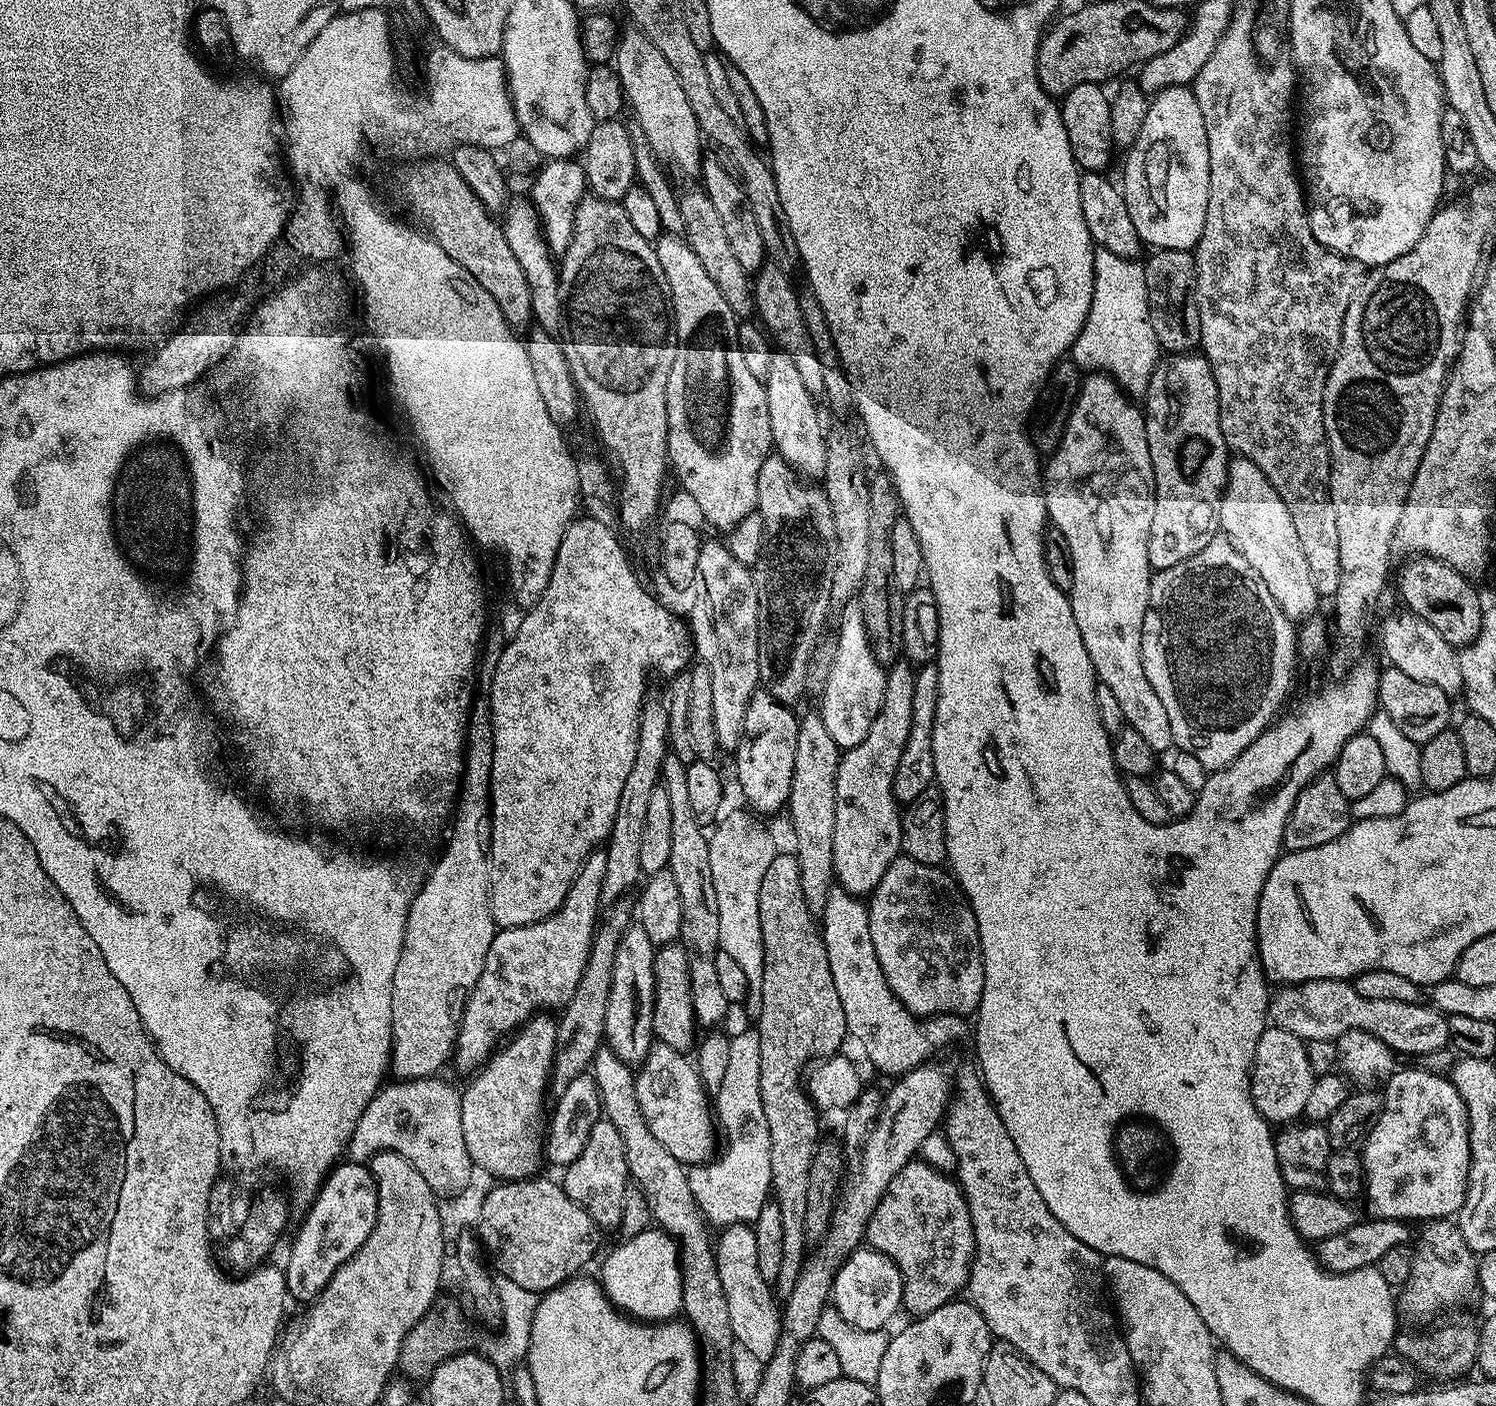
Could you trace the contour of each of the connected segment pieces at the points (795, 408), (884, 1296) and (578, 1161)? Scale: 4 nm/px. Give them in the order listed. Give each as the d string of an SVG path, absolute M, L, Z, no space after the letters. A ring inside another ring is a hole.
M779 350L773 351L770 370L766 370L766 379L762 383L766 390L766 410L770 414L770 434L775 451L801 476L823 477L828 449L826 428L820 425L820 412L816 409L817 397L806 390L794 367L792 356Z
M861 1246L841 1263L832 1283L830 1300L842 1318L858 1330L883 1329L887 1325L887 1320L896 1311L898 1313L901 1311L904 1302L904 1283L900 1268L886 1254L867 1246Z
M601 1118L594 1122L594 1130L590 1130L590 1138L586 1138L586 1146L582 1146L582 1154L574 1158L564 1169L562 1186L566 1194L602 1230L618 1229L622 1215L622 1198L625 1197L626 1188L630 1185L628 1167L626 1166L626 1150L622 1146L622 1134L614 1127L614 1122Z

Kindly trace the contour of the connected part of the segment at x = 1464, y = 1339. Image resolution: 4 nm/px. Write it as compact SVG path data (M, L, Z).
M1456 1316L1453 1320L1447 1320L1421 1327L1419 1330L1408 1330L1412 1332L1401 1331L1394 1341L1395 1355L1410 1362L1417 1372L1427 1379L1429 1376L1432 1382L1456 1382L1467 1377L1467 1372L1476 1368L1480 1341L1477 1321L1472 1321L1468 1316Z

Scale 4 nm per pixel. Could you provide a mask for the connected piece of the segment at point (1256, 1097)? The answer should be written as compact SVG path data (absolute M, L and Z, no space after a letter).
M1275 1026L1265 1027L1262 1038L1258 1038L1254 1058L1252 1059L1252 1101L1259 1112L1264 1115L1265 1120L1273 1126L1284 1126L1297 1118L1303 1117L1306 1098L1310 1094L1310 1086L1314 1079L1310 1070L1310 1058L1308 1057L1308 1046L1305 1041L1300 1040L1290 1030L1282 1030Z

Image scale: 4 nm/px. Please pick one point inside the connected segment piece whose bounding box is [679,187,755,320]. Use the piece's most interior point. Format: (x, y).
(704, 233)

